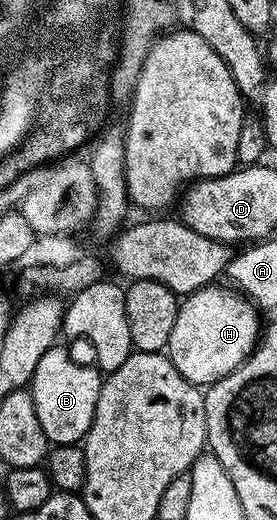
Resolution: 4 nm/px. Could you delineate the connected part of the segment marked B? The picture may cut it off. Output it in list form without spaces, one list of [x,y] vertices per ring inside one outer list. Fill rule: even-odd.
[[[56,347],[41,355],[41,363],[37,363],[37,371],[33,371],[31,376],[29,392],[37,419],[41,419],[41,431],[45,431],[50,444],[73,445],[82,442],[93,423],[97,395],[102,386],[100,370],[91,363],[78,365],[69,350]]]

